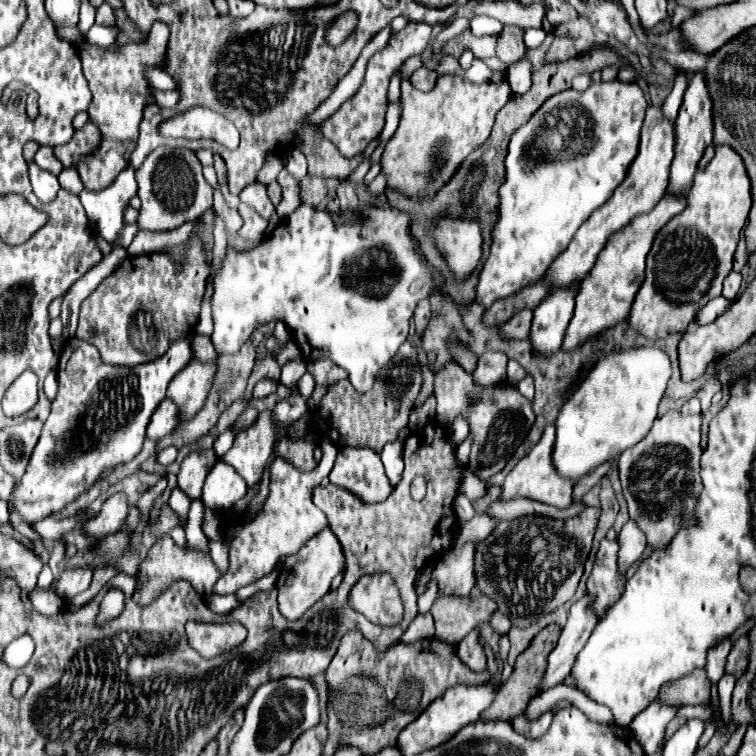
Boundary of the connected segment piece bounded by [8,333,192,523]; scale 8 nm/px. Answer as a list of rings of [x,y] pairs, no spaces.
[[[190,335],[172,343],[160,359],[136,367],[106,365],[90,343],[76,337],[66,341],[58,361],[58,395],[52,401],[52,413],[44,423],[26,473],[8,501],[26,523],[64,509],[80,493],[90,489],[104,469],[128,463],[140,453],[152,411],[166,397],[168,383],[174,375],[192,361]]]

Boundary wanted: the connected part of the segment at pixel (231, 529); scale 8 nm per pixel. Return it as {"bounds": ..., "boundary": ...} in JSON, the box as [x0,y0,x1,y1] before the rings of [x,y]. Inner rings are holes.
{"bounds":[214,439,338,595],"boundary":[[[322,439],[322,461],[310,473],[298,471],[282,457],[274,459],[274,463],[270,465],[270,495],[264,511],[246,525],[242,525],[242,515],[224,521],[224,533],[234,533],[234,541],[230,543],[230,567],[226,575],[222,575],[214,585],[214,595],[234,595],[240,587],[262,579],[280,563],[282,557],[294,555],[312,535],[328,527],[326,515],[322,515],[322,511],[312,503],[312,491],[332,471],[336,453],[338,449],[334,447],[334,443]]]}

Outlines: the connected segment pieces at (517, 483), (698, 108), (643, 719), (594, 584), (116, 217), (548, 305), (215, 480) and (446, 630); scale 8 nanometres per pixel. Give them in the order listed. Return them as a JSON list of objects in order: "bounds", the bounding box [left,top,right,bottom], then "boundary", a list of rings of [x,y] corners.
[{"bounds":[502,425,574,507],"boundary":[[[548,425],[544,429],[542,439],[538,441],[538,445],[516,463],[516,467],[508,473],[506,483],[502,487],[502,499],[512,499],[512,497],[528,497],[528,499],[536,499],[540,503],[548,503],[554,507],[570,507],[574,503],[572,491],[574,485],[572,479],[564,479],[558,475],[554,463],[552,463],[552,447],[554,447],[554,439],[556,439],[556,427]]]},{"bounds":[668,69,714,195],"boundary":[[[704,69],[696,71],[690,79],[690,85],[684,93],[682,107],[676,117],[676,157],[670,167],[670,185],[668,193],[680,195],[688,191],[692,185],[694,173],[698,169],[698,161],[702,159],[704,149],[712,143],[712,133],[714,133],[714,123],[712,123],[712,101],[708,99],[708,87],[704,83]]]},{"bounds":[630,699,680,755],"boundary":[[[656,699],[632,721],[630,729],[634,731],[638,743],[644,747],[646,755],[652,755],[658,751],[660,741],[664,737],[664,729],[668,721],[676,717],[678,709],[680,709],[678,705],[666,705]]]},{"bounds":[588,539,624,617],"boundary":[[[602,539],[592,575],[588,577],[588,593],[596,597],[592,607],[598,617],[604,617],[604,611],[614,601],[618,601],[624,591],[624,579],[618,577],[616,553],[618,553],[618,543]]]},{"bounds":[78,167,138,247],"boundary":[[[126,167],[110,187],[98,193],[84,189],[78,195],[90,225],[112,247],[116,247],[116,239],[124,229],[124,211],[130,205],[130,199],[136,195],[136,191],[138,185],[134,179],[134,169]]]},{"bounds":[530,283,578,355],"boundary":[[[578,283],[572,287],[560,287],[548,293],[548,297],[534,309],[530,339],[538,353],[550,355],[562,347],[566,327],[574,313],[574,299],[578,295]]]},{"bounds":[202,461,246,511],"boundary":[[[216,461],[202,489],[206,507],[226,511],[246,495],[244,479],[224,461]]]},{"bounds":[432,595,496,645],"boundary":[[[486,595],[476,597],[440,597],[432,605],[432,617],[436,621],[436,637],[450,645],[456,645],[479,625],[488,625],[496,603]]]}]

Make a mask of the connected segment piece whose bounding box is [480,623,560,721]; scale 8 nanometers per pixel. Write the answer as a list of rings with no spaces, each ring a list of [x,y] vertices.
[[[554,623],[554,625],[548,625],[546,629],[542,629],[532,639],[530,647],[516,659],[512,677],[508,679],[508,683],[504,687],[498,689],[494,703],[480,715],[480,719],[484,719],[484,721],[512,721],[514,717],[524,713],[524,707],[528,707],[528,701],[540,693],[540,683],[542,683],[542,677],[544,677],[544,671],[548,665],[548,655],[556,647],[558,637],[560,637],[560,625]]]

